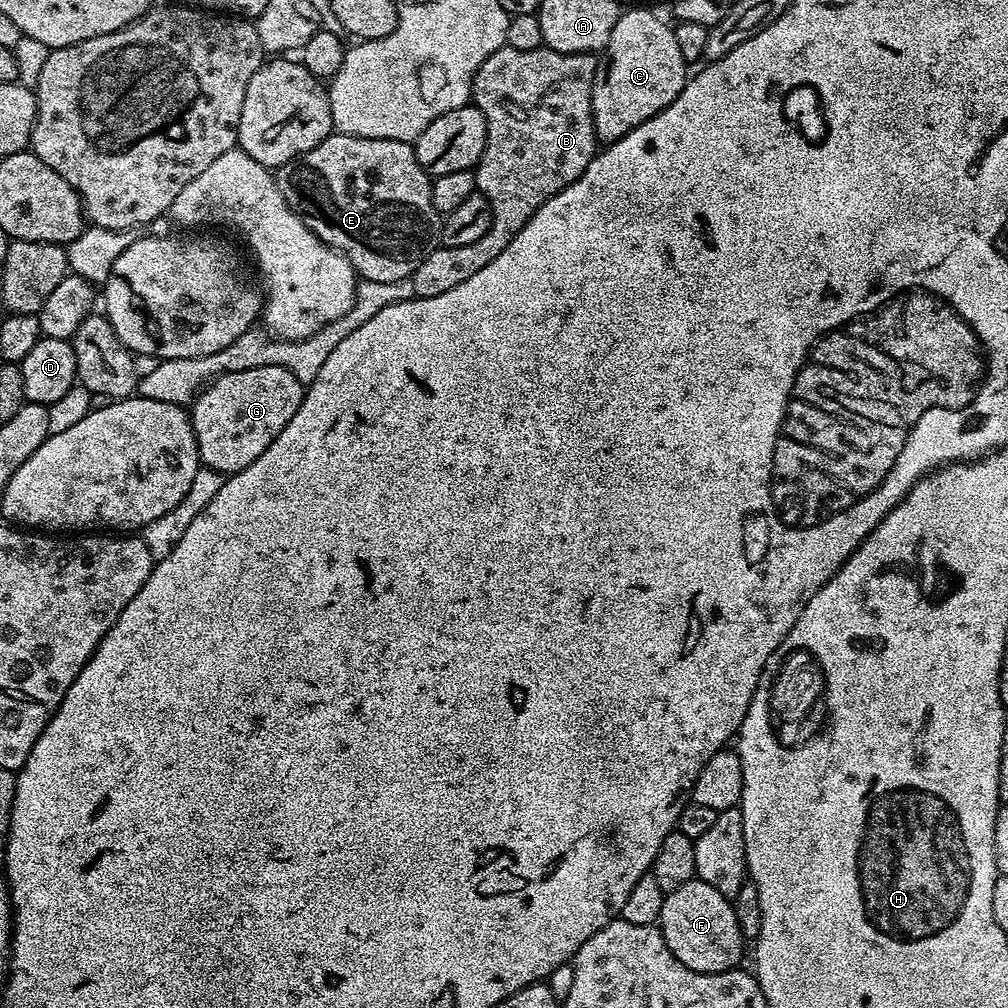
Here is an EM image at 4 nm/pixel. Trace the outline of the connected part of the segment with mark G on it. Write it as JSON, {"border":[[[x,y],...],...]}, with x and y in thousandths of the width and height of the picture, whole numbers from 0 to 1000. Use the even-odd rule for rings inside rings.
{"border":[[[280,363],[225,369],[203,381],[188,401],[199,461],[223,470],[244,466],[284,427],[284,419],[296,411],[303,388],[304,382]]]}

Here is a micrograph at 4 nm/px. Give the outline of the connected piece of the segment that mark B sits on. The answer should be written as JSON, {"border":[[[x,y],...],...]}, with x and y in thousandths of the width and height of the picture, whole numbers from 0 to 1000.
{"border":[[[499,47],[486,54],[478,65],[474,65],[474,73],[470,73],[467,102],[482,117],[482,145],[478,157],[470,168],[472,172],[472,189],[478,191],[486,200],[488,219],[486,228],[474,236],[474,240],[466,240],[466,244],[450,244],[432,246],[411,268],[407,277],[411,280],[413,294],[431,296],[435,292],[442,292],[442,288],[450,288],[462,276],[474,272],[485,260],[490,260],[506,240],[510,240],[510,232],[530,216],[530,212],[550,192],[562,188],[585,165],[591,156],[593,140],[587,116],[587,82],[591,72],[592,57],[586,52],[555,52],[549,48],[538,47],[534,50],[510,50]]]}

